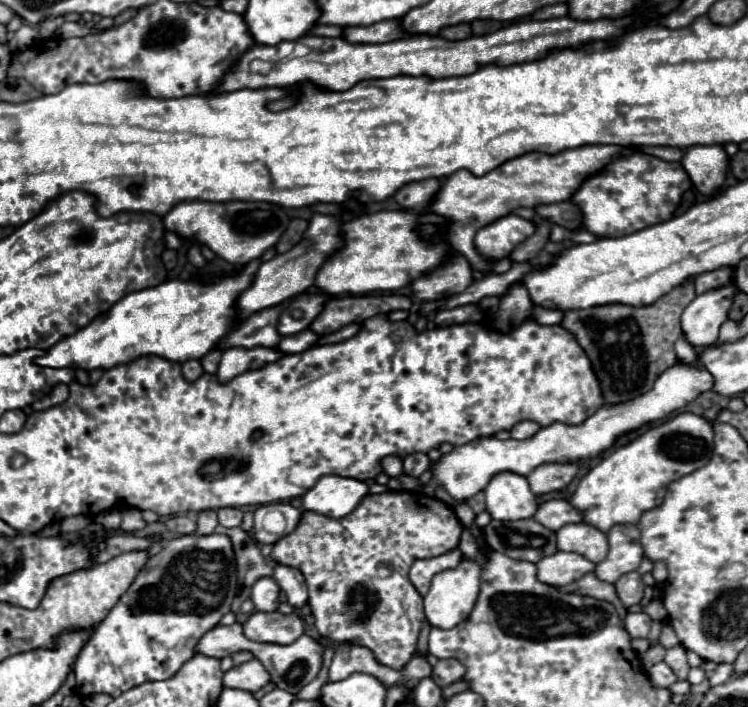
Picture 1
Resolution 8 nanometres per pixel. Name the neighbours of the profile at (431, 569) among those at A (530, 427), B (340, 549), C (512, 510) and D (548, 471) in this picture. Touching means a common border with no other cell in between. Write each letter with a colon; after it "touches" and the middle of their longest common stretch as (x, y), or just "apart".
A: apart
B: touches (421, 559)
C: apart
D: apart

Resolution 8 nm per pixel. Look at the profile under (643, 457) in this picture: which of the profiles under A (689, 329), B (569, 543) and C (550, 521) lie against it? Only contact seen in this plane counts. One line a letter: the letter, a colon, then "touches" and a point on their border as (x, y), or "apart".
A: apart
B: touches (594, 527)
C: touches (575, 510)

